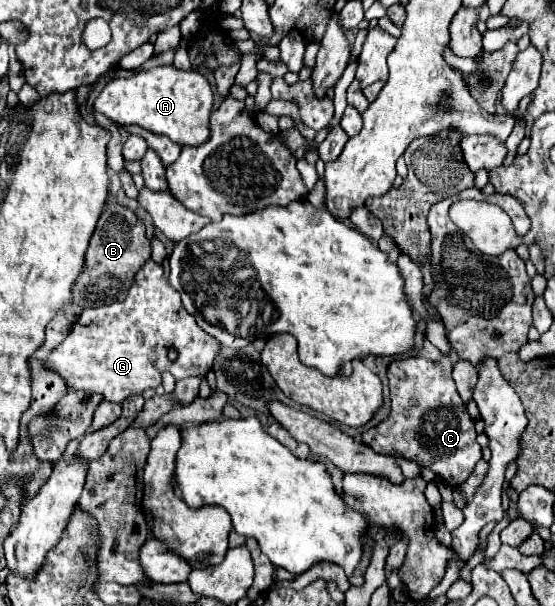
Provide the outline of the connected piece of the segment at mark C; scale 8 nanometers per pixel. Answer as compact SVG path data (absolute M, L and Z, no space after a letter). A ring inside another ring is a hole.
M423 337L419 355L393 361L387 367L391 411L377 427L363 433L363 443L381 455L401 453L423 463L449 487L459 487L481 461L481 445L475 441L475 423L451 379L451 367L451 355L441 353L427 337Z

